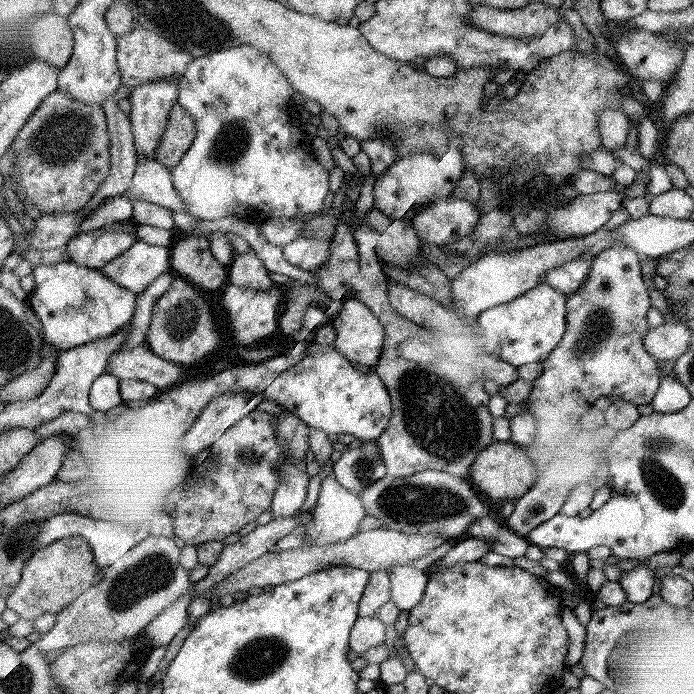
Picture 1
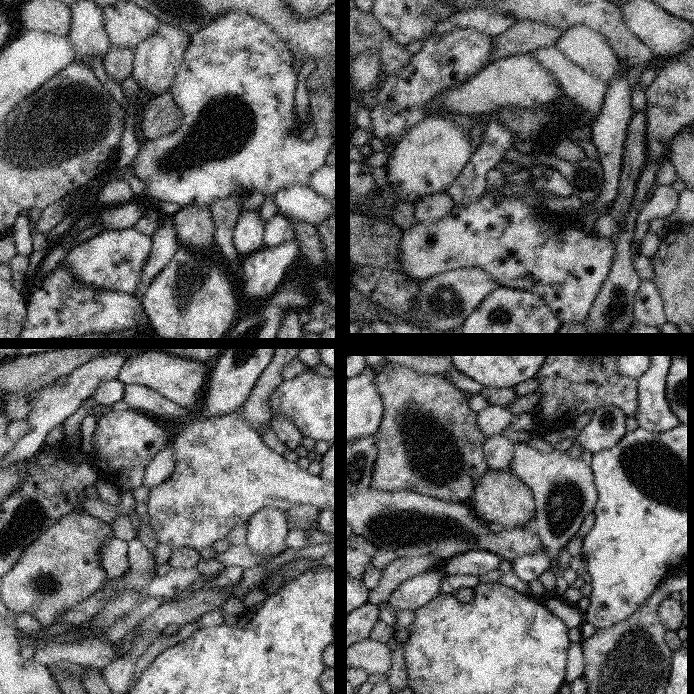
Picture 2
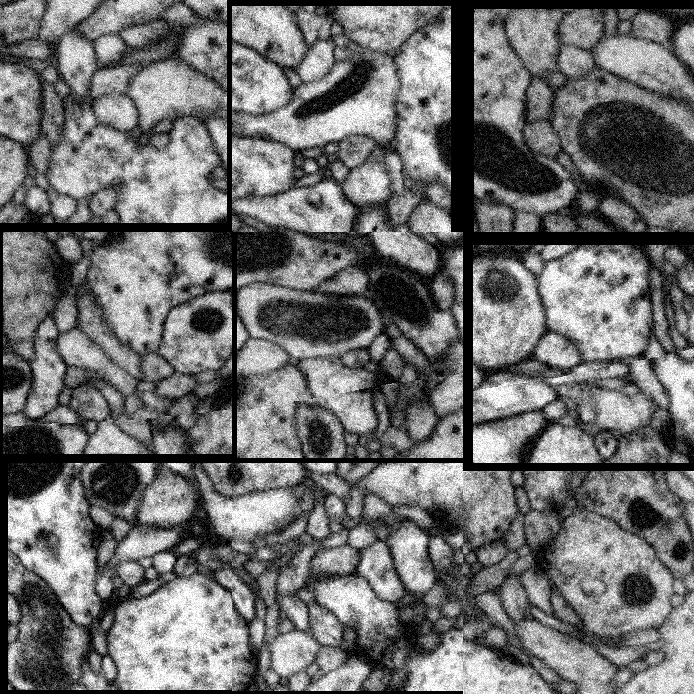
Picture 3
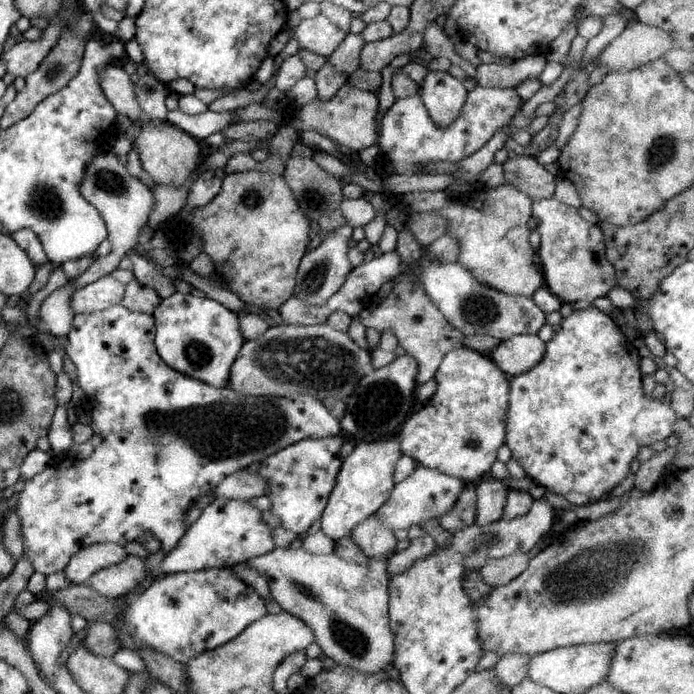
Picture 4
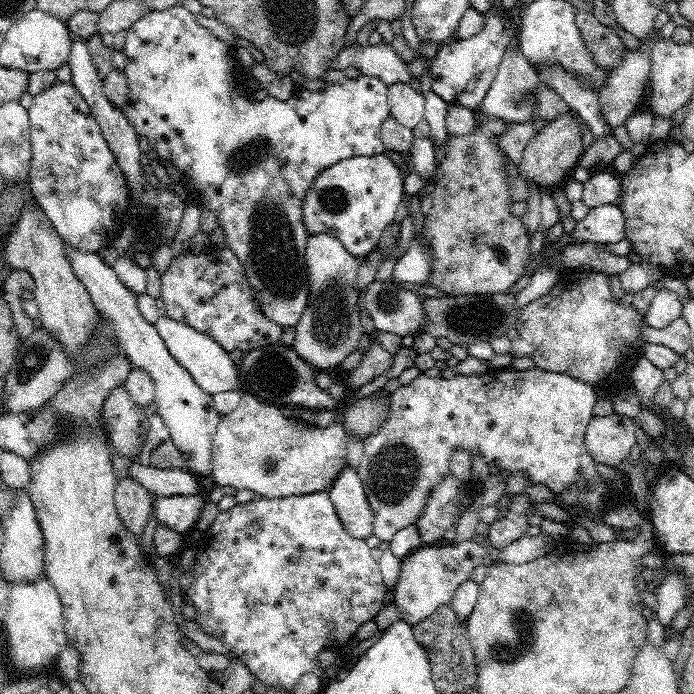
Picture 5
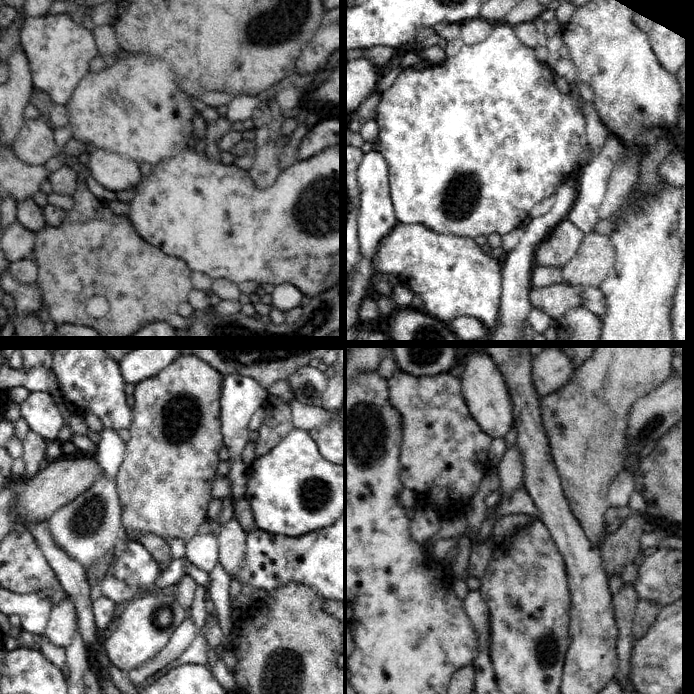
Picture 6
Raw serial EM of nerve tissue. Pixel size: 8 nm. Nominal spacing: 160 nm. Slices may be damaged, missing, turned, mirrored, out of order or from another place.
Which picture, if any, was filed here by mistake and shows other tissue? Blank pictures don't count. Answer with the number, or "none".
none

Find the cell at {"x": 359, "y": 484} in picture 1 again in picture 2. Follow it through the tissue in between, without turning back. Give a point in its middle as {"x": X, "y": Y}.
{"x": 353, "y": 470}

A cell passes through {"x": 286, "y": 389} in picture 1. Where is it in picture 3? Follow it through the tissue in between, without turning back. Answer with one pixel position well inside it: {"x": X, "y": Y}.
{"x": 349, "y": 398}

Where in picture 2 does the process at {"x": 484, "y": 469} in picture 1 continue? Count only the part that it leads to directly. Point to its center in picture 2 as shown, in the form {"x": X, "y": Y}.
{"x": 501, "y": 498}

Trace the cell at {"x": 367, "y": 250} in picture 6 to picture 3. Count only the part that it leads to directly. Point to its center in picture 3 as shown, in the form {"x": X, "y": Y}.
{"x": 550, "y": 350}

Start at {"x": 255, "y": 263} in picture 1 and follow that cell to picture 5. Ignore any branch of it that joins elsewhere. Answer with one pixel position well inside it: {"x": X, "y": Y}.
{"x": 189, "y": 414}

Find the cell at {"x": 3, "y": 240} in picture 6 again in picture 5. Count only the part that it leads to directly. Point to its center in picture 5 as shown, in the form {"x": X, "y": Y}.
{"x": 677, "y": 335}

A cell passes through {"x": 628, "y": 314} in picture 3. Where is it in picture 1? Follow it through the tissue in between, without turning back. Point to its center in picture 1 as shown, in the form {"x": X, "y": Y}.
{"x": 137, "y": 269}

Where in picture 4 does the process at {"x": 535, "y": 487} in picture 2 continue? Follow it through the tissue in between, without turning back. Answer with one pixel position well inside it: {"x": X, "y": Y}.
{"x": 123, "y": 202}

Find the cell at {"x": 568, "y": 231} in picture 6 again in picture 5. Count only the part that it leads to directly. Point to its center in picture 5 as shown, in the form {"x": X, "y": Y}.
{"x": 182, "y": 510}

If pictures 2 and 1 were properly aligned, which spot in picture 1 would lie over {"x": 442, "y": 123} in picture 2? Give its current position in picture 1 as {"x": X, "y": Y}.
{"x": 432, "y": 145}

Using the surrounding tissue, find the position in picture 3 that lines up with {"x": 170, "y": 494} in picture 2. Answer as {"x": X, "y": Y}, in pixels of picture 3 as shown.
{"x": 500, "y": 501}

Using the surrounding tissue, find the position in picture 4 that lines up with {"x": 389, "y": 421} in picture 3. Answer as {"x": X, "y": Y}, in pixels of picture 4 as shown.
{"x": 400, "y": 273}

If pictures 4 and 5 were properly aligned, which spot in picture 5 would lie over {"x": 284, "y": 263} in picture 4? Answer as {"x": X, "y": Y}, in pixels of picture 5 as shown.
{"x": 431, "y": 284}

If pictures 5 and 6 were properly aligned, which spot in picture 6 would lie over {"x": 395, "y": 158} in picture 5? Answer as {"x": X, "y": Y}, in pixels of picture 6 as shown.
{"x": 236, "y": 513}

